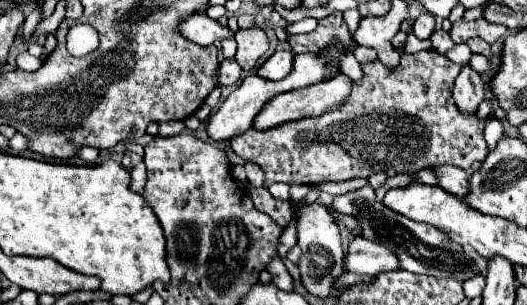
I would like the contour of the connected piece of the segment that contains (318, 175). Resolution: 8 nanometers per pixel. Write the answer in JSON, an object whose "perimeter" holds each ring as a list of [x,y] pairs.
{"perimeter":[[[420,50],[416,54],[402,54],[400,64],[394,70],[388,70],[380,60],[360,66],[364,76],[360,82],[354,82],[350,96],[340,108],[318,118],[288,122],[266,132],[250,128],[246,130],[246,134],[230,140],[232,150],[240,158],[258,164],[264,170],[264,186],[270,186],[274,182],[344,182],[352,178],[370,178],[376,172],[384,172],[388,176],[416,174],[424,168],[444,164],[470,170],[472,162],[482,162],[488,156],[488,146],[484,142],[484,122],[480,122],[476,114],[458,114],[452,100],[452,86],[456,76],[460,74],[460,64],[450,62],[444,54],[438,54],[434,50]]]}

